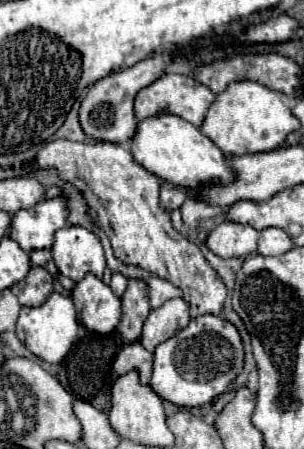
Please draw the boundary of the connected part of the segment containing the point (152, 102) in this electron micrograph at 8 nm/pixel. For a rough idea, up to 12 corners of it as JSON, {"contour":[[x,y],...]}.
{"contour":[[166,72],[134,98],[138,120],[170,112],[200,126],[214,92]]}

